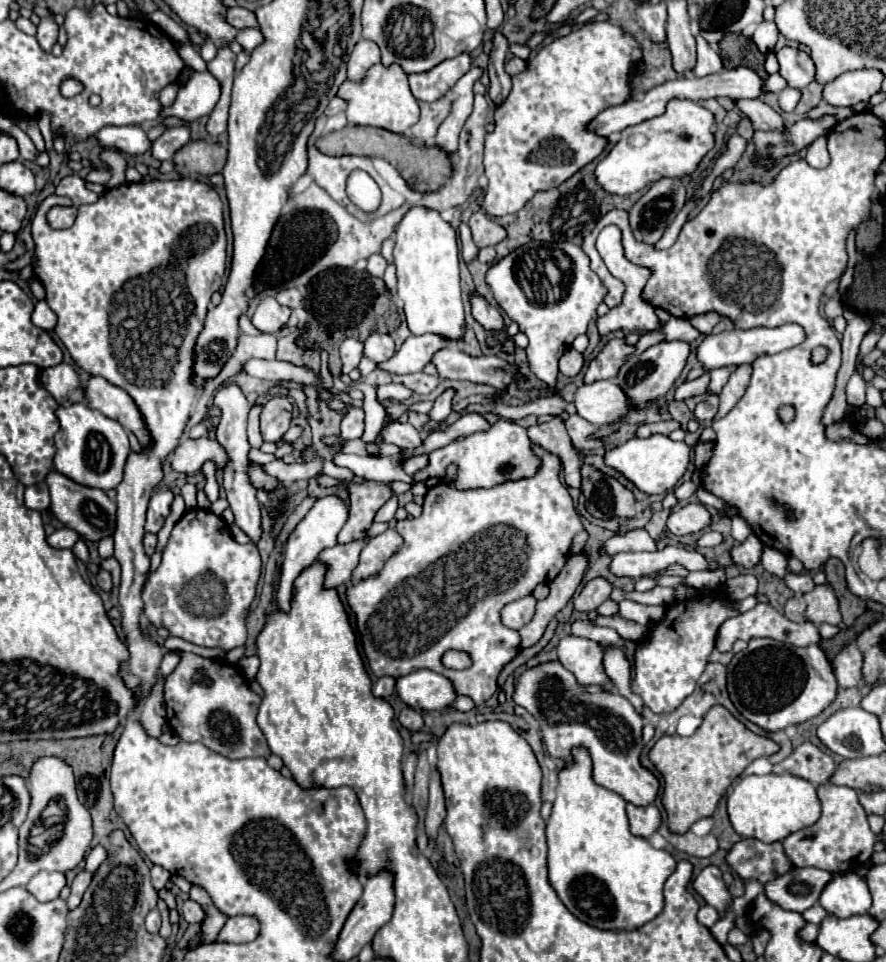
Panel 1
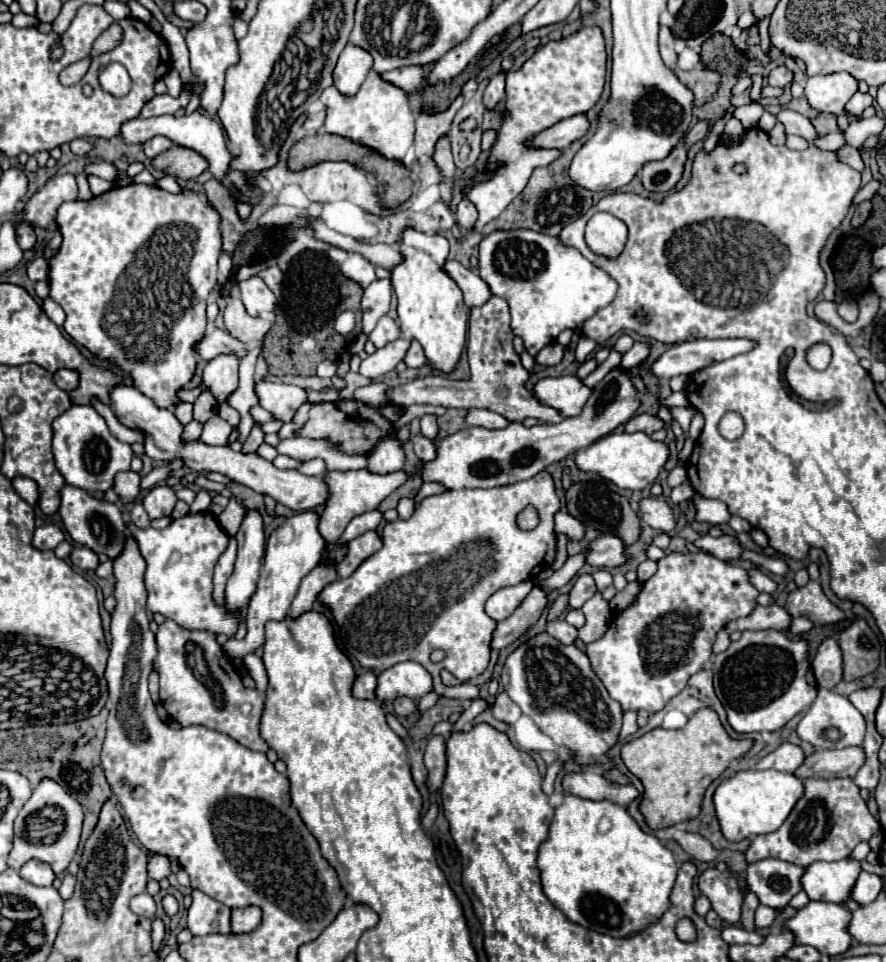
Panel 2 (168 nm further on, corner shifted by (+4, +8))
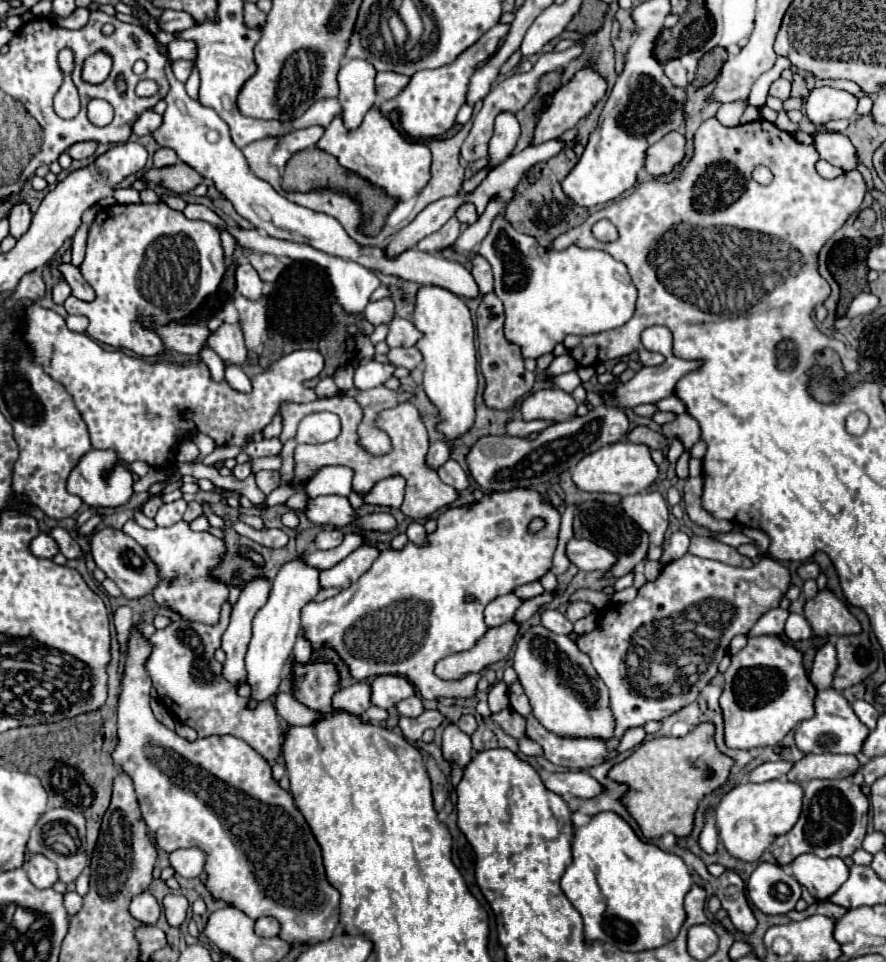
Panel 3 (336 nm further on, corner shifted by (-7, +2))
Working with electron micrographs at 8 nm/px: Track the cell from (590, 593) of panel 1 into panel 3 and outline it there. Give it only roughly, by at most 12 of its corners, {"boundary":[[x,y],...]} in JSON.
{"boundary":[[573,602],[567,608],[567,618],[579,618],[597,614],[597,608],[589,602]]}

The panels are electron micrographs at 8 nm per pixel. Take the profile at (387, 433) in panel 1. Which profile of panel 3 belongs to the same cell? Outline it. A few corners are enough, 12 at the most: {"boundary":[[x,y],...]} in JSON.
{"boundary":[[453,458],[437,470],[445,484],[465,490],[469,476]]}

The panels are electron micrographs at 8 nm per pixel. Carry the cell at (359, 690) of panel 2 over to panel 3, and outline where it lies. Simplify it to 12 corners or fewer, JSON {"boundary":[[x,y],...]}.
{"boundary":[[357,682],[333,696],[333,708],[365,714],[371,708],[369,682]]}

